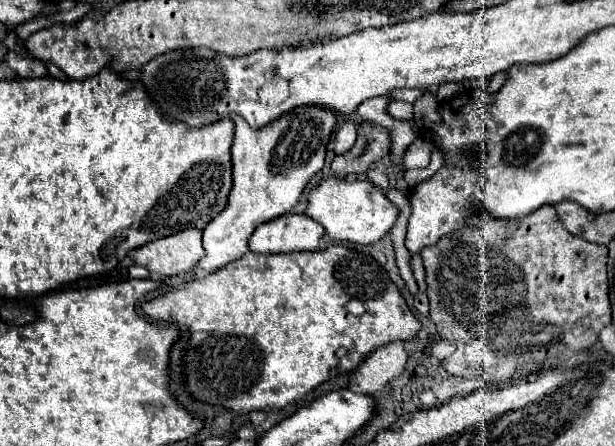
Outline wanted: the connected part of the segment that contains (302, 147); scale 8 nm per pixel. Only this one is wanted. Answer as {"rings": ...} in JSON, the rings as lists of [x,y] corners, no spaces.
{"rings":[[[317,104],[293,108],[259,130],[251,128],[235,112],[229,118],[235,122],[235,138],[231,146],[235,184],[227,208],[203,230],[205,256],[199,260],[199,266],[207,274],[247,254],[247,242],[253,230],[259,224],[289,212],[299,202],[311,176],[323,168],[325,148],[337,126],[335,112]]]}

